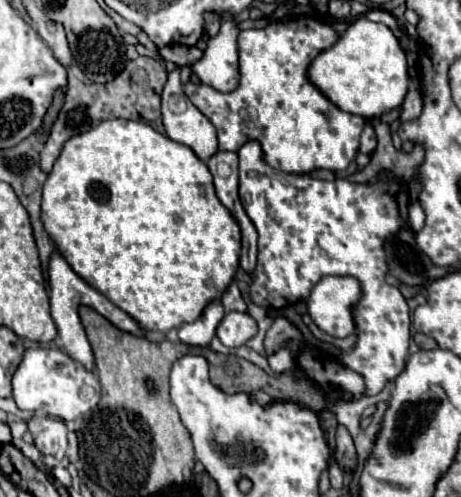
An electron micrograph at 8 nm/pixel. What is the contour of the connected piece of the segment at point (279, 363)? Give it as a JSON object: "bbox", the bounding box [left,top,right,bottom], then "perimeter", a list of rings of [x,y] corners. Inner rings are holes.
{"bbox":[268,347,294,373],"perimeter":[[[282,347],[274,355],[270,355],[268,357],[268,363],[270,363],[270,369],[274,373],[284,373],[288,369],[294,369],[294,361],[292,361],[292,355],[290,355],[290,349],[288,347]]]}

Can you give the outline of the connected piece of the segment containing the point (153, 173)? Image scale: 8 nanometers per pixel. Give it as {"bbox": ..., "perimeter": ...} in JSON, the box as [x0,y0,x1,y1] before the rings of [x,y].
{"bbox":[42,119,242,333],"perimeter":[[[108,119],[98,123],[98,127],[92,127],[90,131],[78,133],[70,137],[56,163],[54,169],[48,173],[48,179],[44,183],[42,191],[42,225],[46,227],[46,233],[50,235],[50,241],[54,249],[68,261],[68,265],[74,269],[76,275],[80,275],[88,285],[98,289],[102,295],[106,295],[114,305],[118,305],[122,311],[126,311],[130,317],[134,317],[146,331],[158,331],[168,333],[174,327],[180,327],[182,323],[190,323],[202,315],[204,307],[220,299],[224,289],[232,283],[234,273],[240,265],[240,247],[242,247],[242,235],[236,219],[230,215],[230,211],[220,203],[214,191],[212,175],[208,167],[194,155],[194,151],[186,145],[174,143],[170,137],[158,133],[144,121],[128,121],[128,119]]]}

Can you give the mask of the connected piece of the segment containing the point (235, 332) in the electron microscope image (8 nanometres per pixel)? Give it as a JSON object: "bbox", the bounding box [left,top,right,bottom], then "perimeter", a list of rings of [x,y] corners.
{"bbox":[216,311,256,349],"perimeter":[[[238,311],[224,315],[224,319],[216,329],[216,337],[228,349],[244,345],[254,335],[256,335],[256,321],[248,313],[238,313]]]}

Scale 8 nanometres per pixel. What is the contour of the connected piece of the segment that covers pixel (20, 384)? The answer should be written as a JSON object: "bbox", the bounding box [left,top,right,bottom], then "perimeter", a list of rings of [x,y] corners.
{"bbox":[12,347,100,421],"perimeter":[[[54,347],[26,349],[20,367],[12,377],[14,401],[20,409],[44,413],[62,421],[74,421],[92,411],[100,401],[100,381],[94,371],[84,369],[78,361],[70,359],[64,351]]]}

